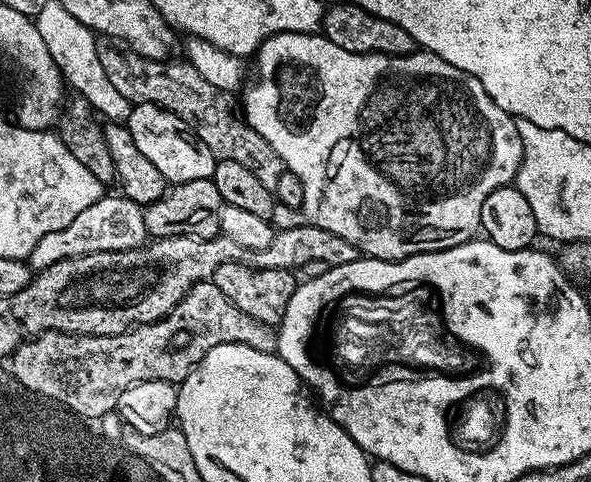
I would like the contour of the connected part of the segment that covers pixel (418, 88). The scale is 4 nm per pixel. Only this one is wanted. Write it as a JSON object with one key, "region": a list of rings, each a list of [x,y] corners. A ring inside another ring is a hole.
{"region":[[[282,32],[267,38],[254,55],[256,61],[256,79],[243,87],[242,113],[248,126],[278,152],[284,161],[284,169],[294,172],[302,184],[304,204],[303,221],[310,226],[326,228],[326,232],[334,232],[334,236],[342,236],[342,240],[350,240],[361,255],[370,258],[381,258],[387,262],[401,262],[415,254],[429,254],[435,250],[454,248],[463,242],[471,242],[480,230],[480,213],[482,204],[494,188],[511,186],[515,183],[516,172],[524,154],[522,142],[516,127],[517,119],[507,114],[494,100],[490,100],[490,92],[470,76],[470,72],[462,72],[462,68],[454,68],[454,64],[446,64],[442,56],[431,54],[429,50],[419,48],[410,54],[359,54],[346,52],[346,48],[338,48],[338,44],[330,44],[323,33],[303,34],[302,32]]]}

